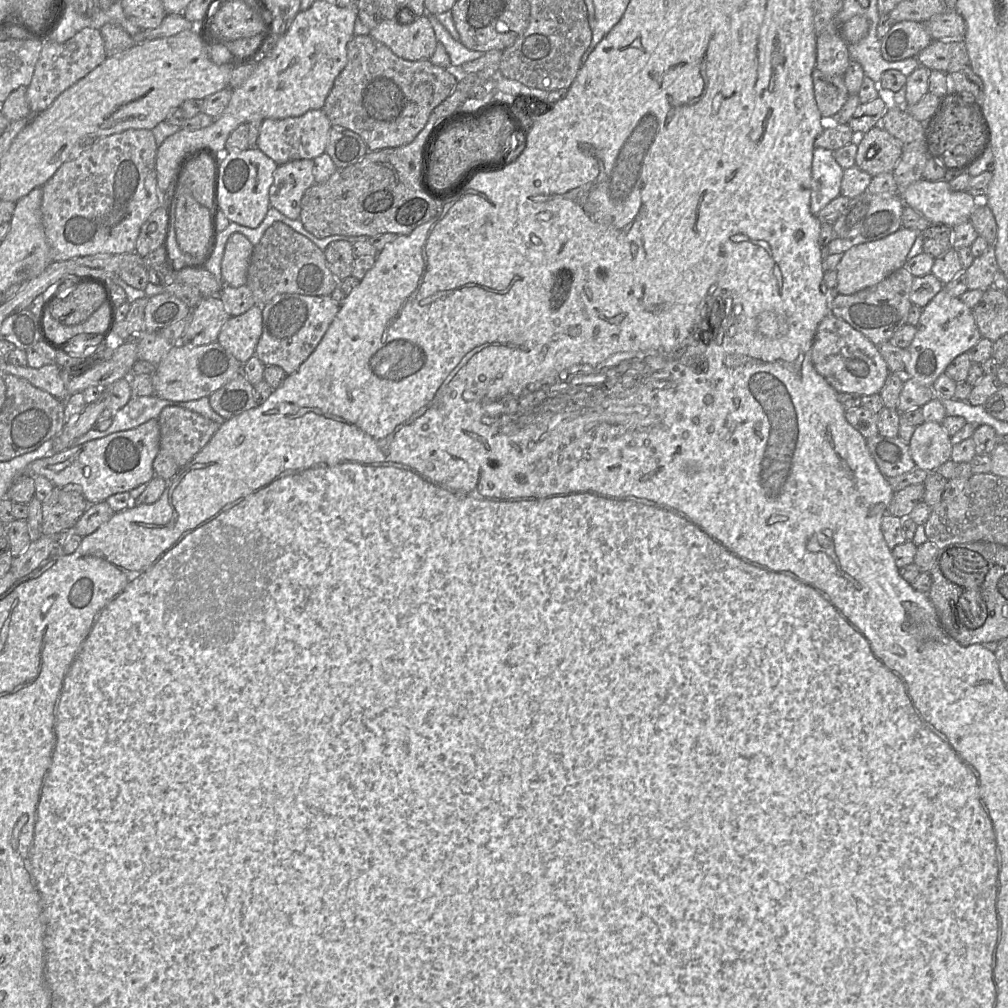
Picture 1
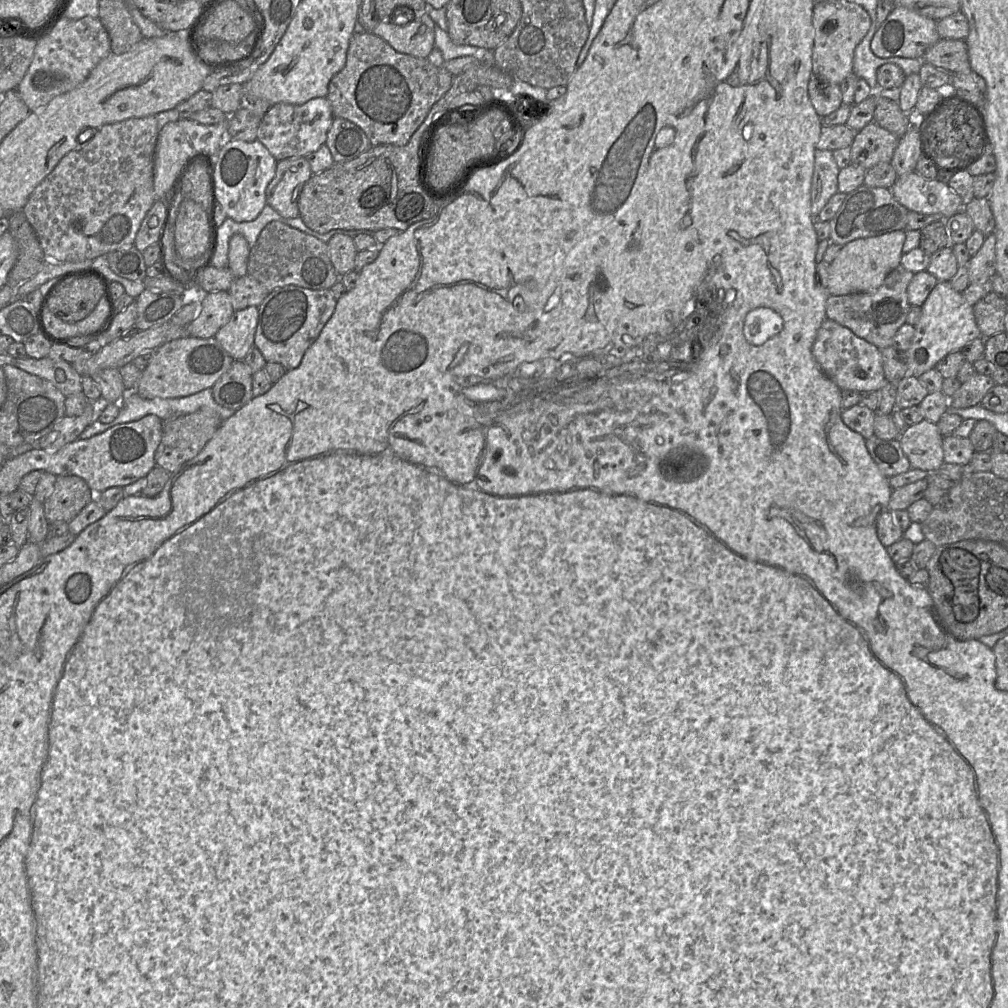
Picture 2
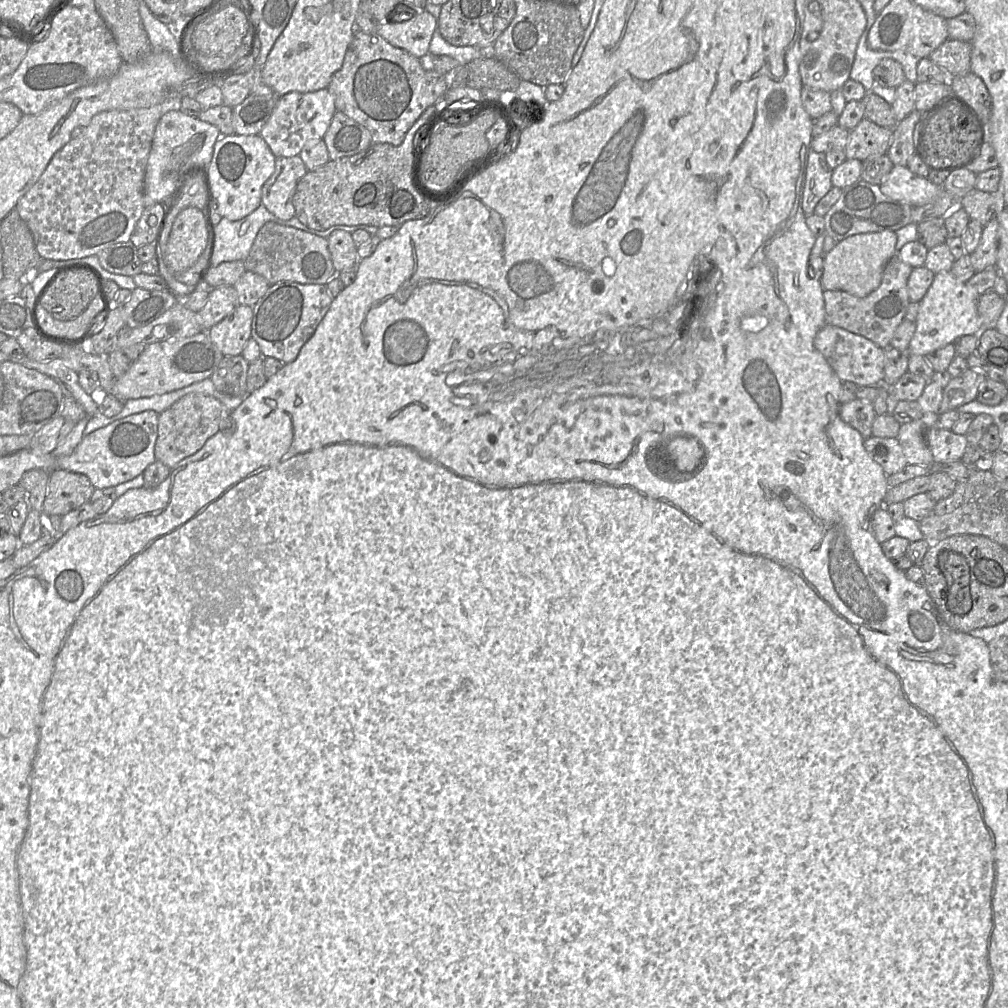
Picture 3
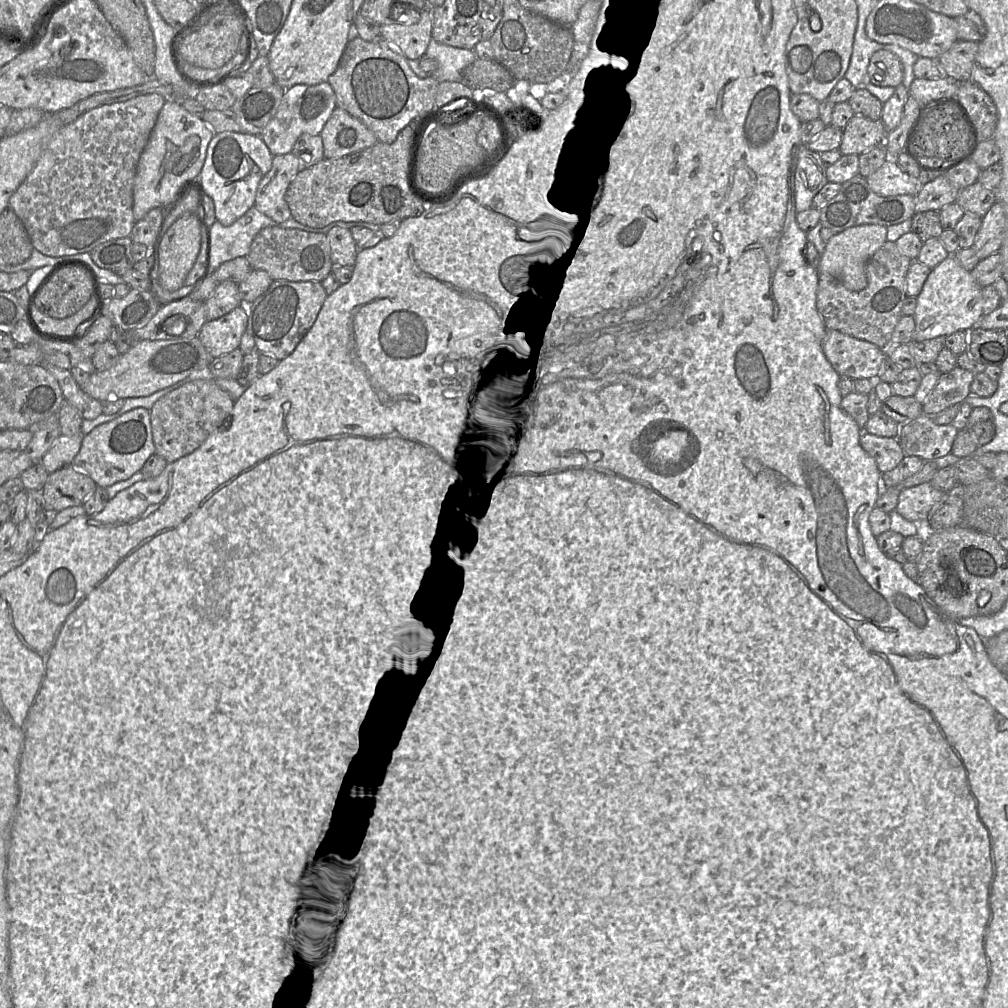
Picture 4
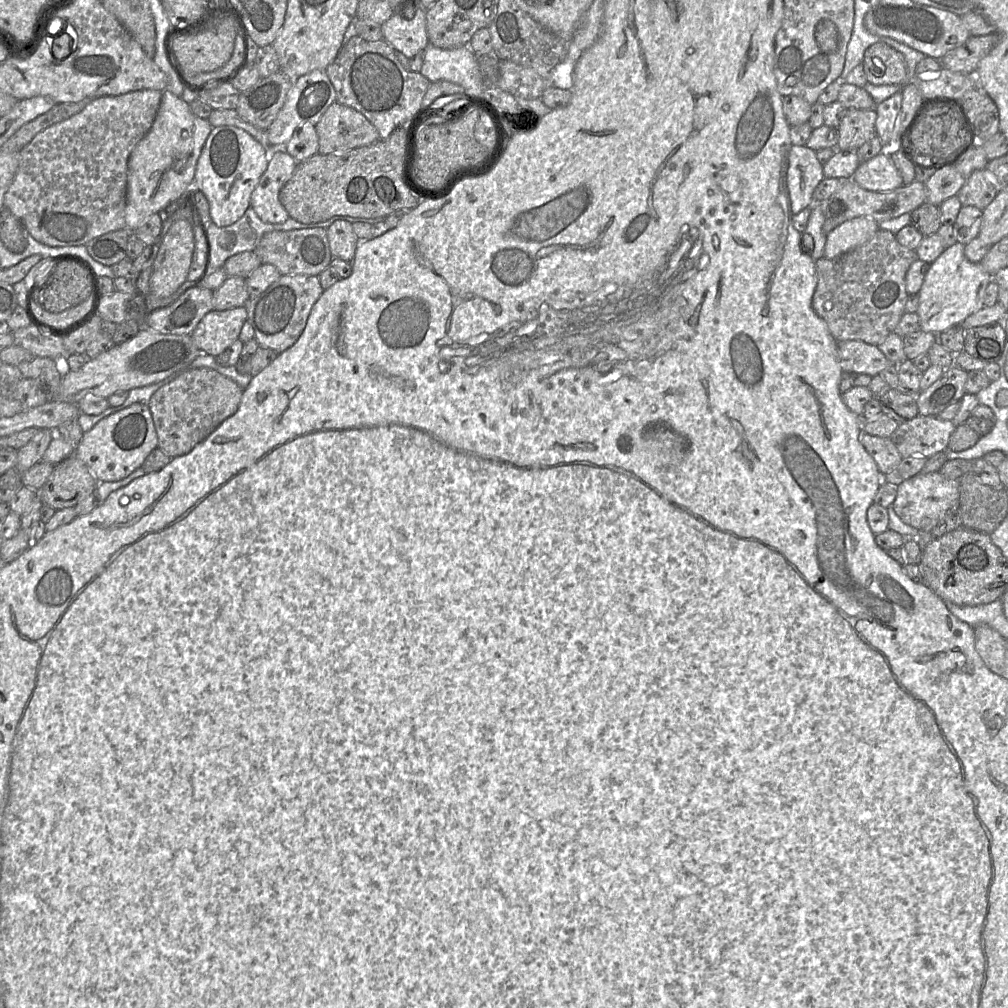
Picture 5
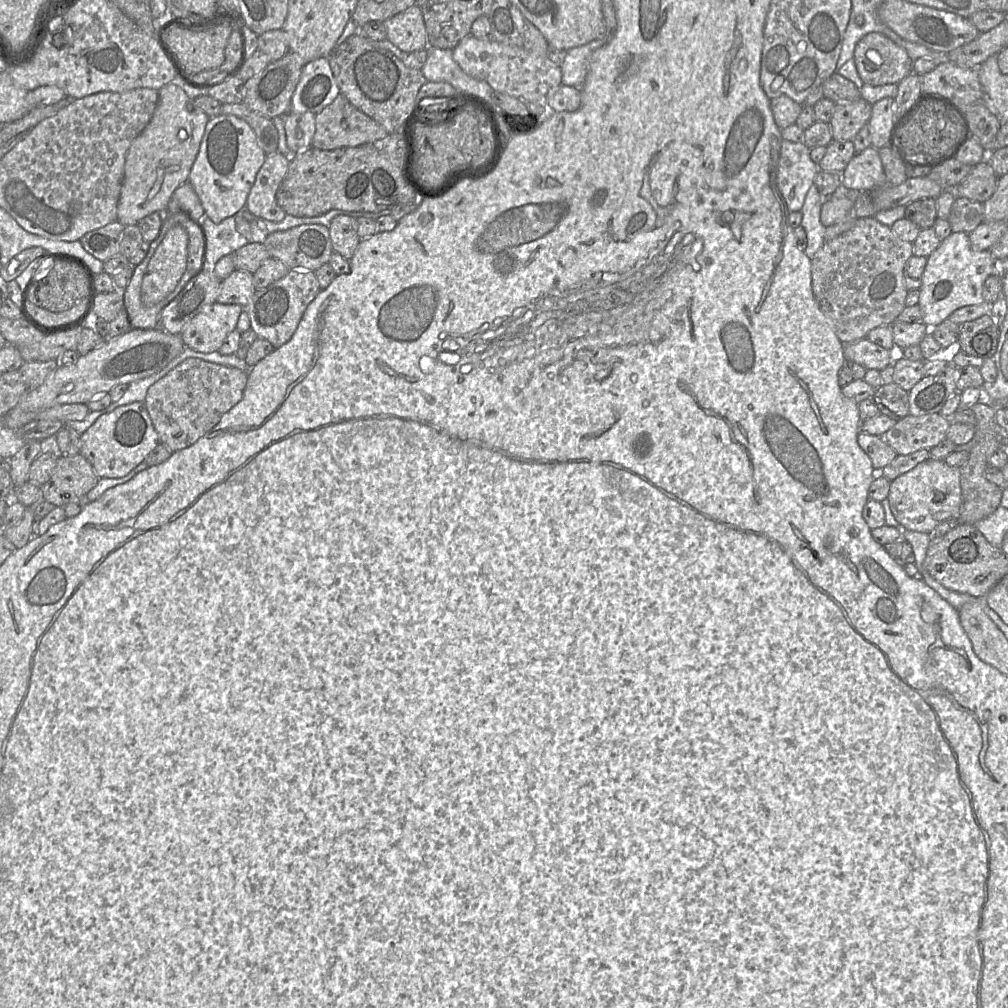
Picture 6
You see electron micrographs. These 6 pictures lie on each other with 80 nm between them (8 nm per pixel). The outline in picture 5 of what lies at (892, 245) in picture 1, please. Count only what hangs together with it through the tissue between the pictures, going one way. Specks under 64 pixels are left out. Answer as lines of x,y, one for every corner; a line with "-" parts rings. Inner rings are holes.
866,217
847,220
826,235
824,257
835,259
867,242
878,230
876,221

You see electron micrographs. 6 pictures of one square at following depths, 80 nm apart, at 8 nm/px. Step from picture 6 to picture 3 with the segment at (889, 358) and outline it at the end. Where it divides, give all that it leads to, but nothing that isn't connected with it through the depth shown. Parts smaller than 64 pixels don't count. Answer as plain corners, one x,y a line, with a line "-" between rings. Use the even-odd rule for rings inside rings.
825,324
814,338
814,346
824,356
841,382
853,382
857,386
861,387
884,386
882,382
884,378
885,354
884,350
878,347
874,342
843,328

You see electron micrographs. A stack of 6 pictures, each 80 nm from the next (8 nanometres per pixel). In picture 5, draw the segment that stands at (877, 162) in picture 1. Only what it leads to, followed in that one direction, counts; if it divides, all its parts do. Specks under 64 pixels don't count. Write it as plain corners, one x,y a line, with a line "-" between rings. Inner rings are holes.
845,109
837,127
838,142
835,149
857,150
865,142
876,136
876,117
875,110

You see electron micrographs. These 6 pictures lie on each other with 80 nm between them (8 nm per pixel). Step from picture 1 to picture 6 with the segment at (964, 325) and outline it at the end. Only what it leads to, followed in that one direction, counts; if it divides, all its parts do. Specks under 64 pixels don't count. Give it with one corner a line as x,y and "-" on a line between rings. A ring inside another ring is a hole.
952,232
942,240
938,248
927,257
922,276
918,303
922,312
922,323
931,329
963,306
986,303
983,298
983,284
988,276
994,274
995,261
989,250
972,249
967,233

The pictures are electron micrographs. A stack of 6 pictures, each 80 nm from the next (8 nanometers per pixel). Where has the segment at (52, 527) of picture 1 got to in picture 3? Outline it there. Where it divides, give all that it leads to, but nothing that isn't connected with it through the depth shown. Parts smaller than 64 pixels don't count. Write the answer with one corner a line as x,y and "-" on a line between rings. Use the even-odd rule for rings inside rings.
67,470
49,473
43,515
64,516
88,503
95,488
83,474

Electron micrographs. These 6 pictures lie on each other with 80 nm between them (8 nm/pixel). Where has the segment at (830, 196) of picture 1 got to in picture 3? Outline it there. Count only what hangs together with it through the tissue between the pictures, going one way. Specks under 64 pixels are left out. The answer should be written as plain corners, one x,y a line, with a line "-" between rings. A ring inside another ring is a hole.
809,150
801,202
806,216
814,213
817,203
832,188
832,171
827,164
825,153

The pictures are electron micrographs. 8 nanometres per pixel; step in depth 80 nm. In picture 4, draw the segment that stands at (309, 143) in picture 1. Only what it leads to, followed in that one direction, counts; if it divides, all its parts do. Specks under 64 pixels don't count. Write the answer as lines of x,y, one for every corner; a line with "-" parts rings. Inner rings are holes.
329,82
316,85
297,84
285,89
282,101
260,136
272,155
291,153
302,134
320,135
325,123
336,108
336,96

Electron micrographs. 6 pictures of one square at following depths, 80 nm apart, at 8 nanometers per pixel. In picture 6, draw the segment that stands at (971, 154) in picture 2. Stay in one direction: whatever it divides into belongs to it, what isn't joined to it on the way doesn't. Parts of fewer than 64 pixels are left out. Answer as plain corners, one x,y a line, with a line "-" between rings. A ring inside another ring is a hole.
926,100
896,122
890,145
899,155
920,165
952,158
966,137
963,121
950,106
936,100

